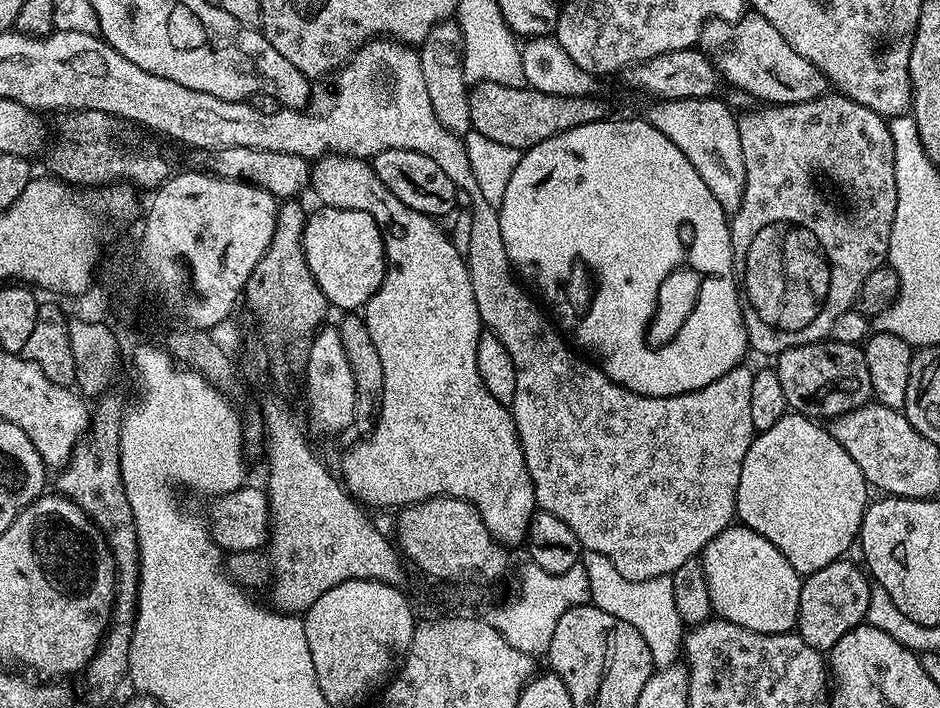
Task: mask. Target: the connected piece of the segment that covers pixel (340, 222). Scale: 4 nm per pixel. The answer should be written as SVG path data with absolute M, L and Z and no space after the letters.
M317 207L317 212L304 221L304 257L306 266L310 266L310 274L314 274L314 282L322 290L322 294L333 309L360 310L368 303L368 299L382 286L386 261L384 243L378 230L378 222L370 214L362 210L346 210L345 208Z

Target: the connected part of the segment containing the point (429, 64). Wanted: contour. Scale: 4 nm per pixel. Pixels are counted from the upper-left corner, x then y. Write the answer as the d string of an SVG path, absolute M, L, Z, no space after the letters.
M449 18L433 28L428 39L419 47L422 79L426 82L426 94L430 94L430 106L446 130L464 134L471 129L469 81L464 79L464 57L462 55L462 34L455 19Z

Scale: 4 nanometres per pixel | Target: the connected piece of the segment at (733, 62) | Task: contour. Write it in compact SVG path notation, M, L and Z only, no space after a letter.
M745 14L739 20L708 21L700 30L698 47L732 88L740 88L749 97L757 96L757 101L772 106L810 102L830 88L828 79L814 62L802 58L766 18L755 14Z

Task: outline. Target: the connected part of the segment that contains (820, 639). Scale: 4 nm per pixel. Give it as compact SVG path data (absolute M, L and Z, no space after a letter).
M841 558L830 562L830 566L822 566L822 570L809 572L803 577L800 586L795 631L802 642L806 642L806 646L821 654L831 653L842 634L865 623L873 585L869 577L859 567L856 569L850 561L851 559Z

